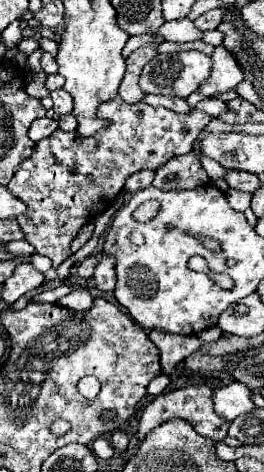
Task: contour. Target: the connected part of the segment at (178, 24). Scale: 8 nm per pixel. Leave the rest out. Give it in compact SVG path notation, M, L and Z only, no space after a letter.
M182 18L182 20L172 20L172 22L166 22L162 26L160 32L154 32L154 34L162 34L166 40L170 42L194 42L194 40L202 40L202 34L194 24L192 20L188 18Z

